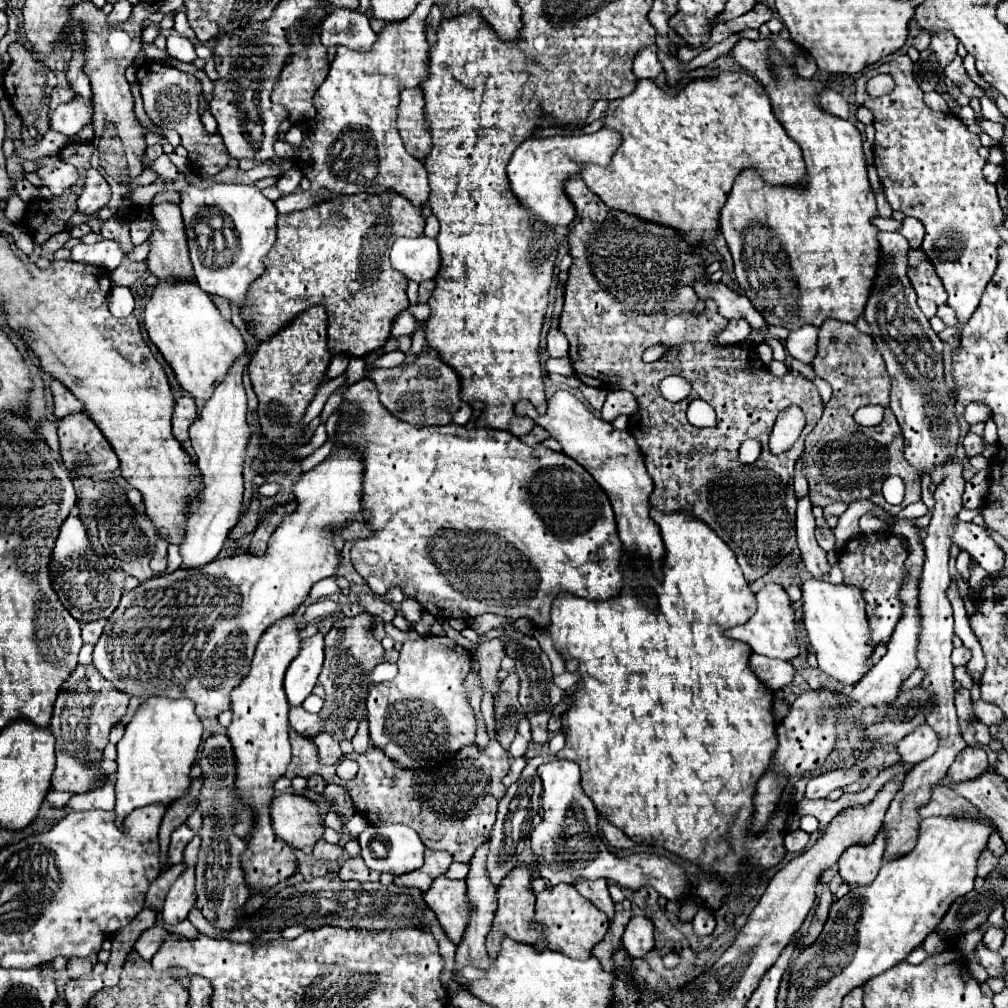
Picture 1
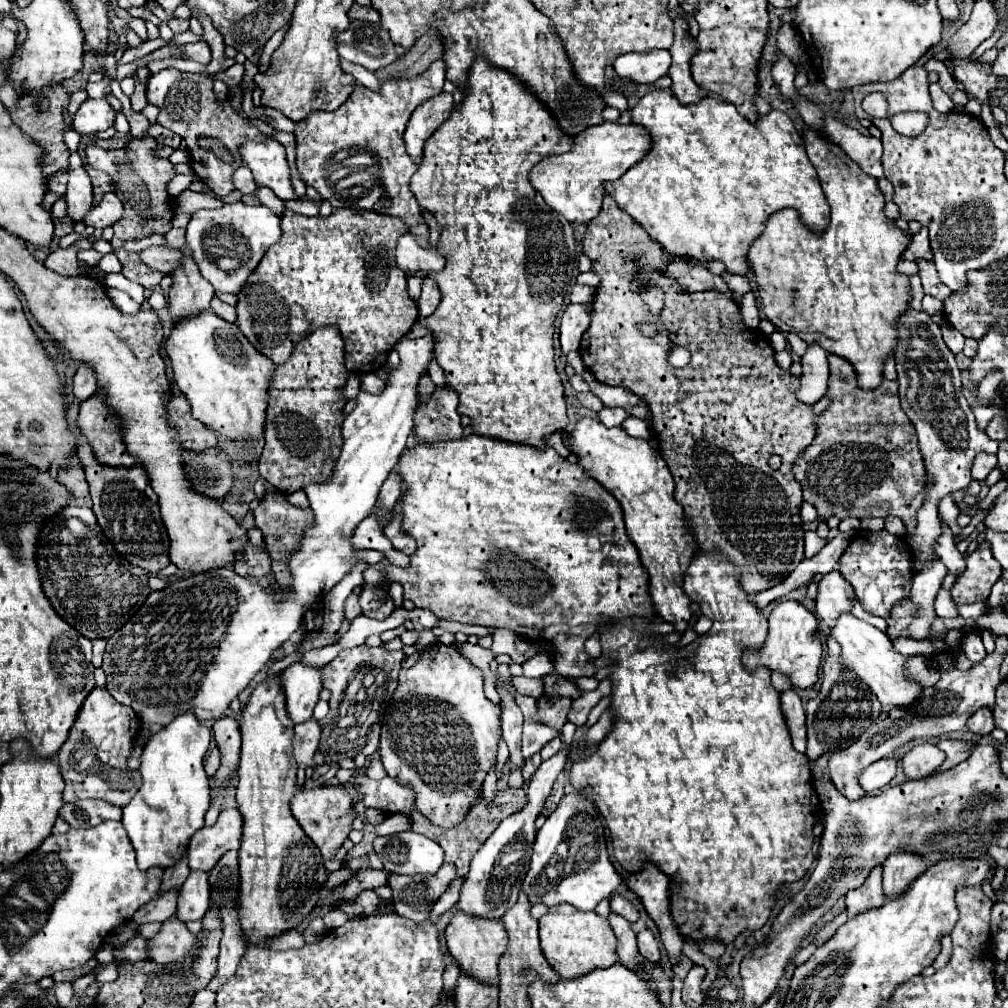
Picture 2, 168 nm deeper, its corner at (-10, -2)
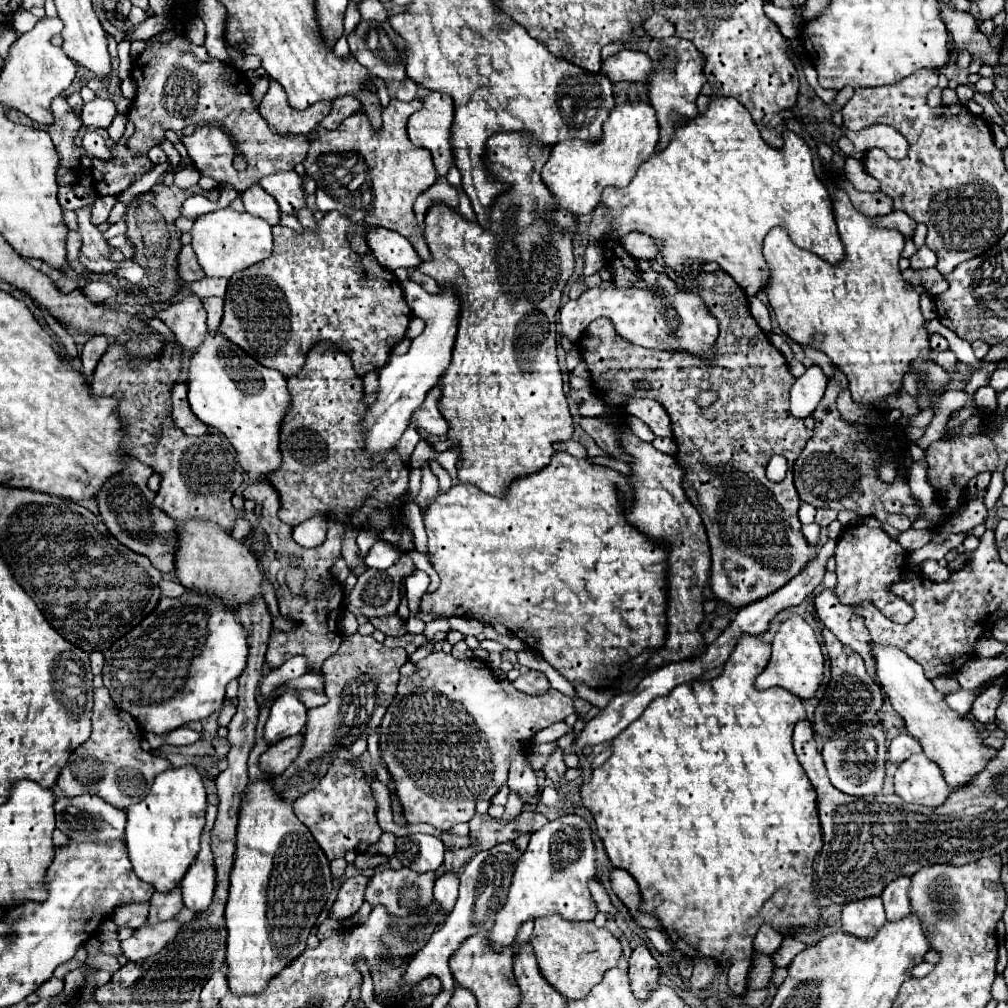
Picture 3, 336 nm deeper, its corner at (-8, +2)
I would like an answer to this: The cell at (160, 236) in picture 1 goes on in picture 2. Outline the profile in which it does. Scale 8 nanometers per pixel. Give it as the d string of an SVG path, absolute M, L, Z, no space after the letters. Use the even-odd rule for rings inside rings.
M185 257L181 267L175 269L171 277L173 285L169 289L169 313L173 323L179 323L179 319L187 319L209 309L215 291L211 283L201 277L191 257Z

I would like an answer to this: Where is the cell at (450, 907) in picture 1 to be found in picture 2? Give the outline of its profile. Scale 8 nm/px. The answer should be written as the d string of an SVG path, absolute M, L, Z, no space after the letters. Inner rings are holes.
M457 909L451 925L445 929L445 937L449 953L459 961L459 967L465 975L477 979L483 985L497 987L497 963L501 955L505 955L505 947L509 941L503 923L495 919L473 919L469 915L461 915L461 911Z

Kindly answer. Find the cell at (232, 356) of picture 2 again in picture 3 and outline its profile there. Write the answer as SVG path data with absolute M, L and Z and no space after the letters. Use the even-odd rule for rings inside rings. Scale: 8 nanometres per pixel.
M207 333L189 357L189 405L199 421L221 431L235 447L241 467L255 479L279 467L279 423L289 407L285 377L257 363L223 333Z

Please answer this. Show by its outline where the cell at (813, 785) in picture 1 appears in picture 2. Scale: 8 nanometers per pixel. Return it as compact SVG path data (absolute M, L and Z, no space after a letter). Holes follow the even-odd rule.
M895 757L881 759L863 771L863 775L859 777L859 783L861 783L861 787L865 787L867 793L873 793L873 791L889 785L889 781L895 777L895 769L897 769Z

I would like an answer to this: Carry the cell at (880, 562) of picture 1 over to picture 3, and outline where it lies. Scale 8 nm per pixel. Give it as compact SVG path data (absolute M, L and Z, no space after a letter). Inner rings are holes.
M863 523L845 527L835 547L839 599L851 605L871 601L889 619L895 619L897 623L909 623L913 615L911 605L899 599L895 593L891 593L891 585L901 579L905 559L907 559L907 551L897 541L893 541L883 529L873 529Z

